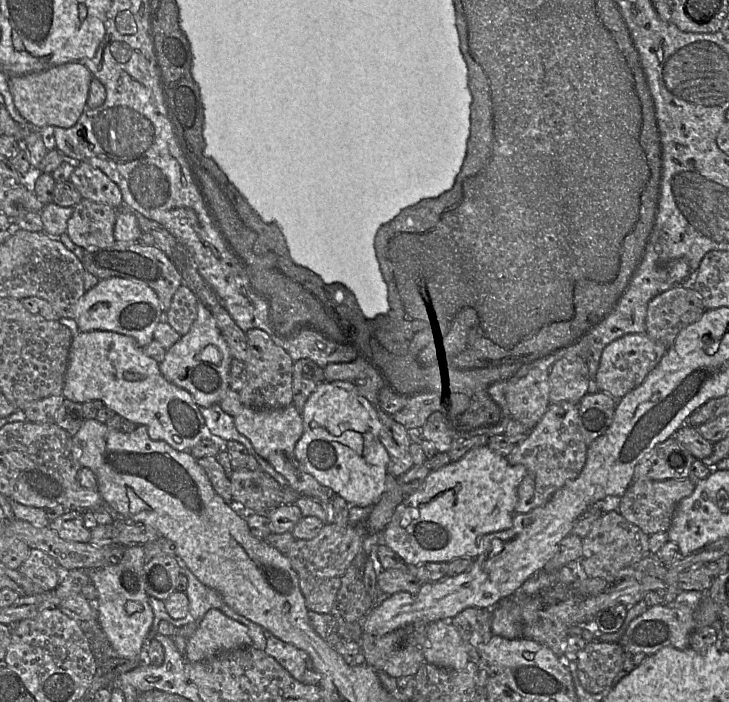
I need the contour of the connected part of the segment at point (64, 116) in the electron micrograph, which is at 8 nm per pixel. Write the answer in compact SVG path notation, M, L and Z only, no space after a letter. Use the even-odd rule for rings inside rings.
M71 62L41 72L9 79L10 93L19 114L35 127L70 128L87 107L91 72L81 62Z

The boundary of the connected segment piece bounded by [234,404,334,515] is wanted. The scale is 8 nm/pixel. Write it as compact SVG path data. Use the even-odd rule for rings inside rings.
M290 404L283 408L272 408L272 409L255 409L255 408L248 408L248 407L243 406L241 412L237 416L234 417L234 422L235 422L235 427L239 431L239 433L244 435L251 441L256 452L261 457L263 457L265 460L267 460L273 466L273 468L286 479L287 485L289 485L292 489L297 491L302 496L313 498L313 499L319 501L323 505L328 506L328 503L330 503L330 515L331 515L331 496L332 496L332 493L334 493L334 492L331 489L321 485L311 474L309 474L305 470L303 465L300 463L300 461L297 459L297 457L295 456L295 446L303 434L303 418L302 418L301 413L298 411L298 409L293 404Z

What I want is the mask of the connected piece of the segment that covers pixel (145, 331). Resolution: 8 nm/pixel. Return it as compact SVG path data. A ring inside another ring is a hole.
M119 277L102 279L80 298L74 320L81 332L110 331L130 336L141 348L152 340L157 325L164 321L156 292L142 282Z

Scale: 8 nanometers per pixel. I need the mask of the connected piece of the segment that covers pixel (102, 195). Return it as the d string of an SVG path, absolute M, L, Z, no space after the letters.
M76 163L69 182L83 199L108 205L114 209L122 207L122 194L117 184L101 170L87 163Z

